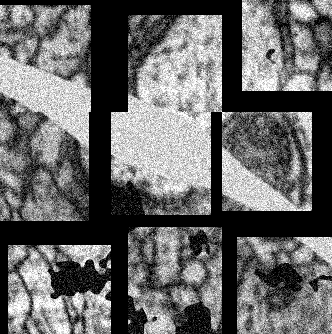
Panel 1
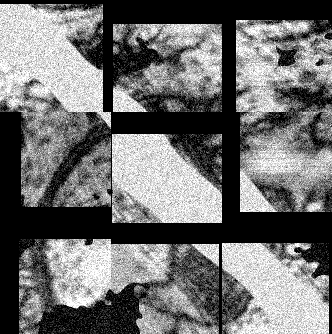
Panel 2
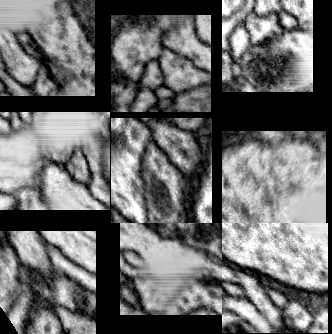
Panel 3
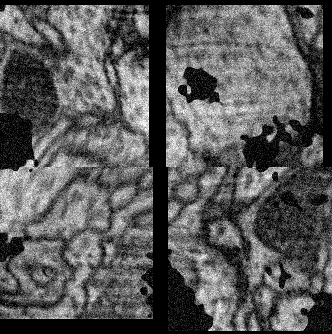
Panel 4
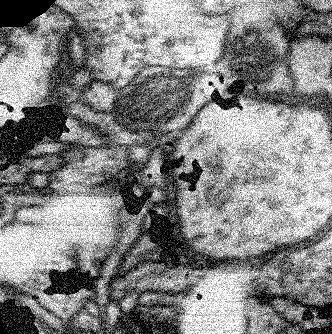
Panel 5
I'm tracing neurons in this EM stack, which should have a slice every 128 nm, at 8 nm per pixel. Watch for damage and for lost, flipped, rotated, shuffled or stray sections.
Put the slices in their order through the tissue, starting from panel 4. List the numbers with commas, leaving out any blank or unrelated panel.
4, 3, 1, 2, 5

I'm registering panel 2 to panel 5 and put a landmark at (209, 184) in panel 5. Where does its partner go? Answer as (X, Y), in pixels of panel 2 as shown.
(138, 211)

